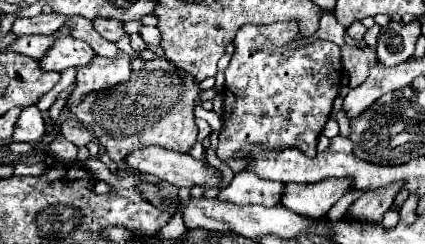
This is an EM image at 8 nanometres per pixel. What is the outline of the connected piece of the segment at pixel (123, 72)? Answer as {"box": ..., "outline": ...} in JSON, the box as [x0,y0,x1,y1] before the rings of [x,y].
{"box":[66,52,132,108],"outline":[[[118,52],[114,58],[94,56],[90,64],[78,68],[76,88],[66,108],[78,104],[78,100],[90,92],[110,88],[122,80],[128,80],[130,72],[132,72],[132,56],[128,52]]]}

